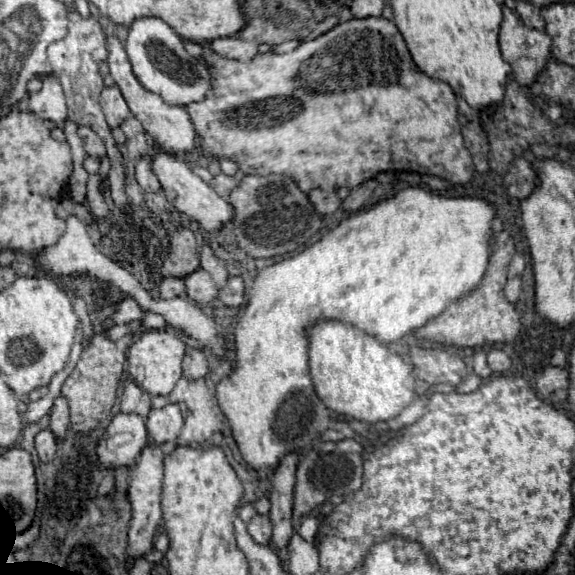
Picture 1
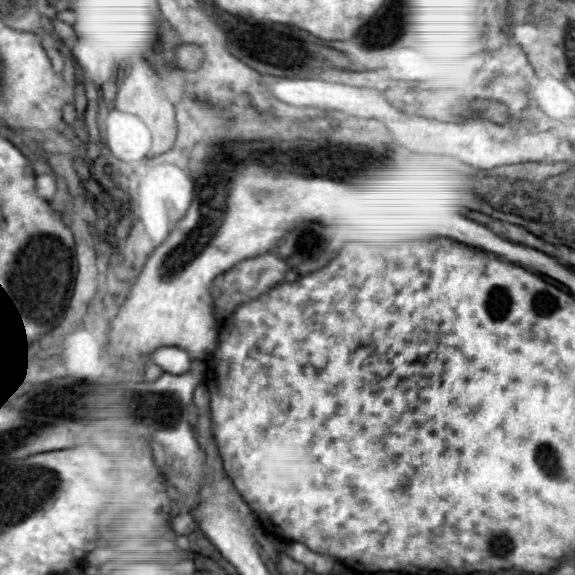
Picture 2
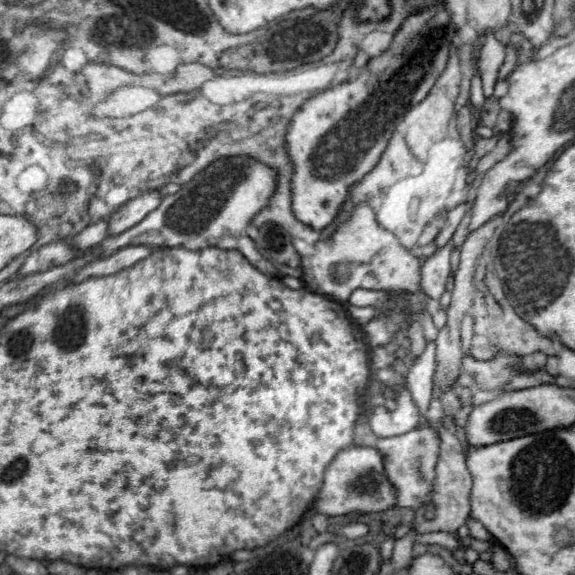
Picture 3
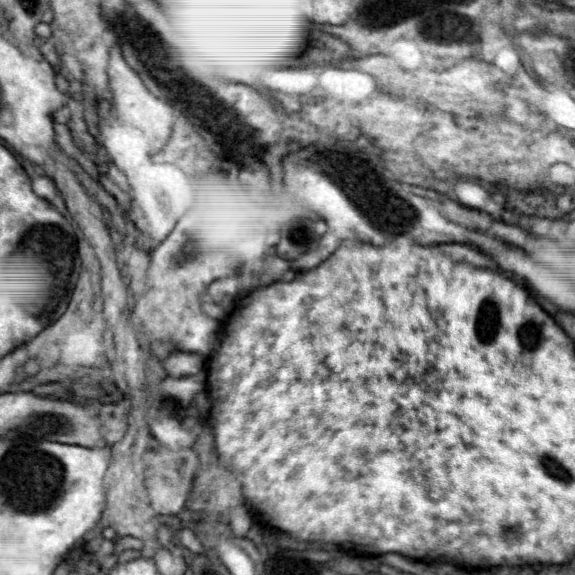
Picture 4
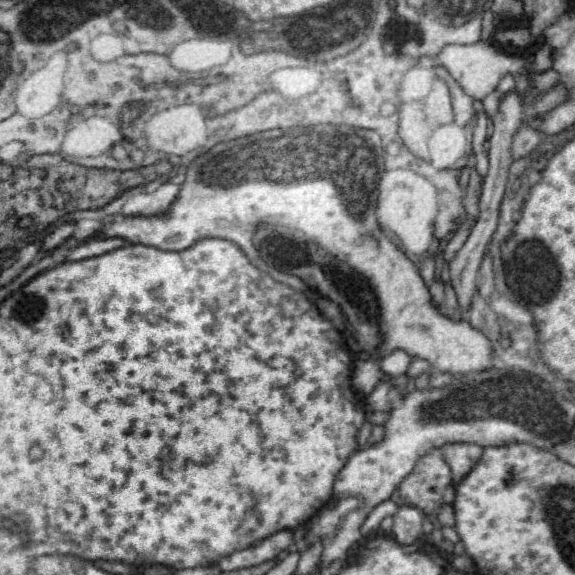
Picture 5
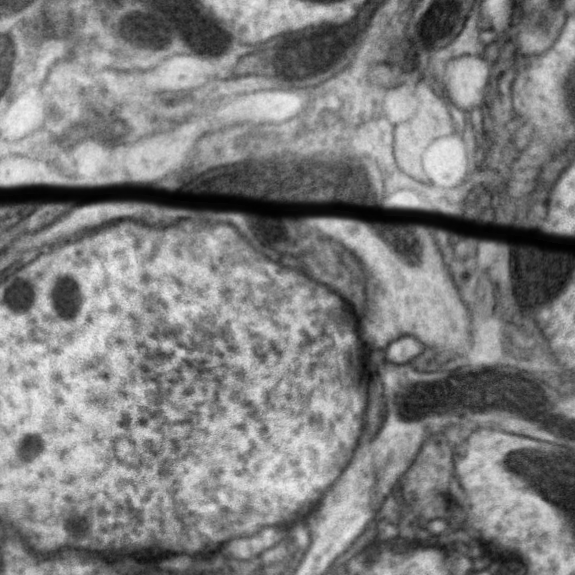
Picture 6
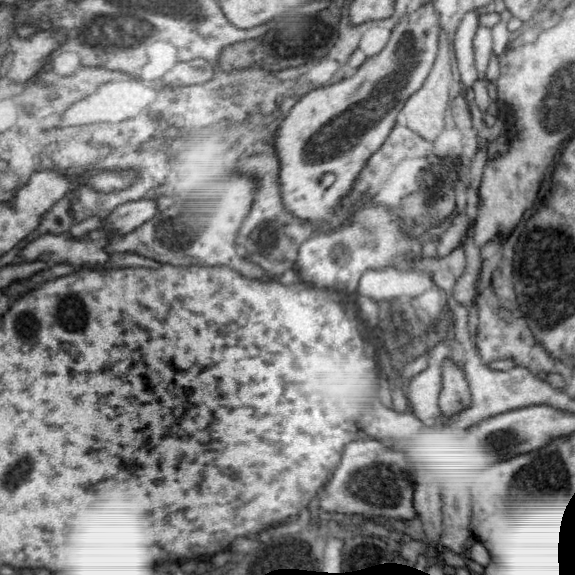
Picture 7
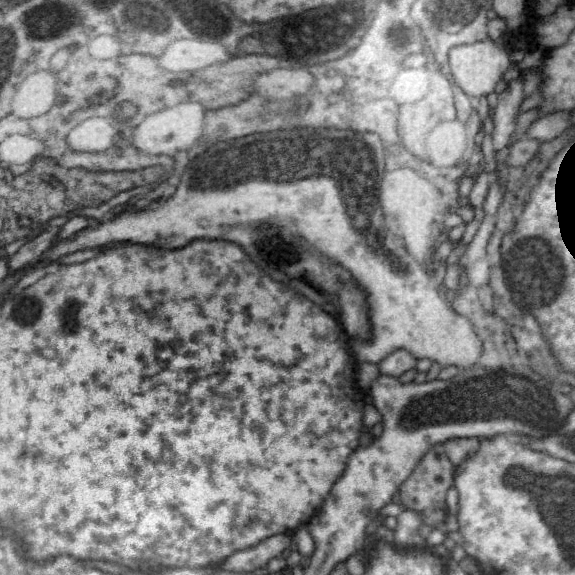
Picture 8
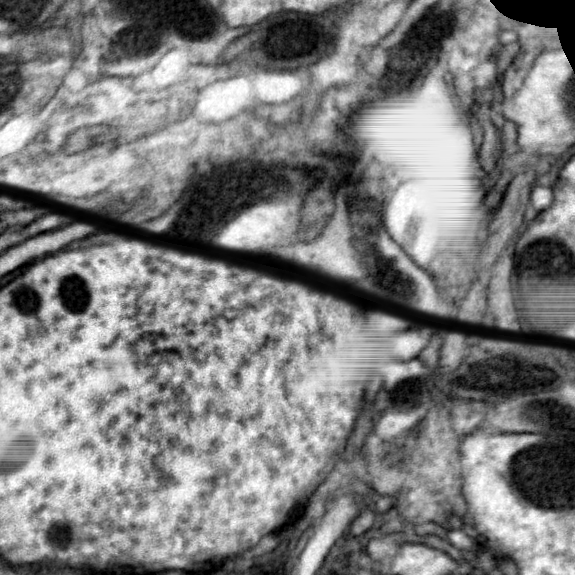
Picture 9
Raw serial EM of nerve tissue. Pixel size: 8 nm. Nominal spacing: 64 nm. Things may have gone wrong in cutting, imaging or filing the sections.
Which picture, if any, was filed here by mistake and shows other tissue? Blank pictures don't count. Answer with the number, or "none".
1

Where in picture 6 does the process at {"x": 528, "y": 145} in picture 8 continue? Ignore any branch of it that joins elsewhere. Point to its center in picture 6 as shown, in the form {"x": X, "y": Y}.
{"x": 523, "y": 184}

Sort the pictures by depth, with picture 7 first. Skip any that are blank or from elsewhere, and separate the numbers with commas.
7, 3, 4, 9, 2, 6, 8, 5

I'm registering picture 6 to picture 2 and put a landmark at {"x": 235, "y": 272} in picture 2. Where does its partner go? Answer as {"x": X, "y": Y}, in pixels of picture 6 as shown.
{"x": 340, "y": 255}

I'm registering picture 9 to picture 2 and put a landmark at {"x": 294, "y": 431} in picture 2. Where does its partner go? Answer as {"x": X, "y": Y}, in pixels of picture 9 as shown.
{"x": 277, "y": 411}

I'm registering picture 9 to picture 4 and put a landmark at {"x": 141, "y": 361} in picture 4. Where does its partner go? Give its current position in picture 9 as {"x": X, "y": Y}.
{"x": 447, "y": 342}

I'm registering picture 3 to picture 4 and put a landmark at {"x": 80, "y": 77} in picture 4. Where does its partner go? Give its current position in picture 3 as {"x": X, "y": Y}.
{"x": 483, "y": 85}

